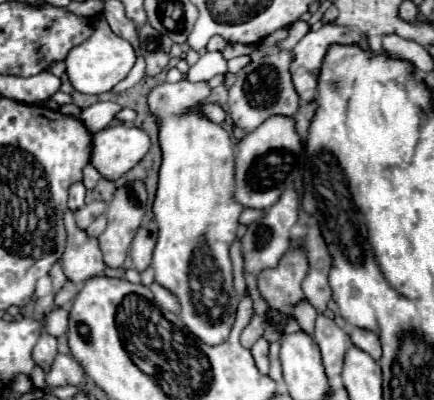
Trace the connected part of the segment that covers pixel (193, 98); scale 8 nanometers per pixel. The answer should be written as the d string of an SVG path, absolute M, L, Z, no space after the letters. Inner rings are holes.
M182 79L178 83L160 83L156 85L150 95L148 95L148 109L150 113L154 115L156 123L158 123L158 143L160 143L160 149L162 149L162 165L160 165L160 173L158 173L158 191L156 191L156 199L154 199L154 205L152 205L152 211L154 211L154 219L156 219L156 225L158 225L158 241L156 241L156 247L154 247L154 255L152 255L152 267L156 271L156 281L160 285L164 285L166 289L170 289L174 295L178 295L180 299L180 305L182 305L182 313L180 313L180 319L184 321L184 325L196 335L200 337L204 343L208 345L218 345L222 341L226 341L228 333L230 333L230 327L232 327L232 321L234 321L234 315L236 315L236 291L232 287L232 263L230 263L230 255L228 255L228 249L232 245L232 241L236 239L236 229L238 229L238 217L240 213L244 211L244 205L236 201L234 193L236 193L236 181L234 181L234 173L236 173L236 165L234 165L234 147L232 147L232 139L230 139L230 133L218 125L218 123L212 123L208 117L202 115L202 107L204 107L204 101L210 97L212 89L206 81L202 83L190 83L188 79ZM200 245L206 245L206 249L200 249Z

